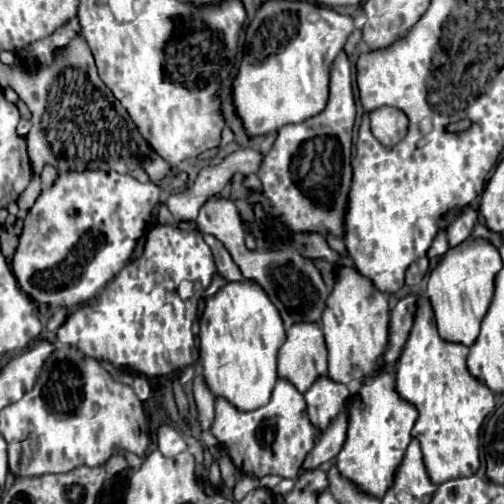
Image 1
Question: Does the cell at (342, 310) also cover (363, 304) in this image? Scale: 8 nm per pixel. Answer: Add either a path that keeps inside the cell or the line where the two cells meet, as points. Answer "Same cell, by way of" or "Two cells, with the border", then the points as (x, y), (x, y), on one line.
Same cell, by way of (361, 317)

